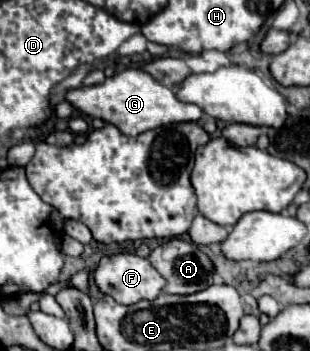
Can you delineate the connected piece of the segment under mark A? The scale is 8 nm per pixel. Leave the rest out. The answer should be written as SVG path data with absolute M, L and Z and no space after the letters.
M169 239L155 247L149 263L167 279L163 293L195 293L213 285L213 265L209 257L193 243Z

